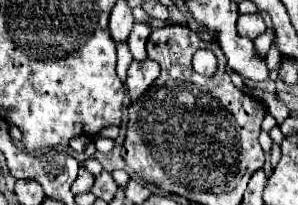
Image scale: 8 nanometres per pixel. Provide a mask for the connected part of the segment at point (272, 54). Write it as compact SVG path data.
M274 31L274 39L266 56L266 63L270 71L279 68L280 62L282 61L282 55L278 51L275 43L276 32Z

